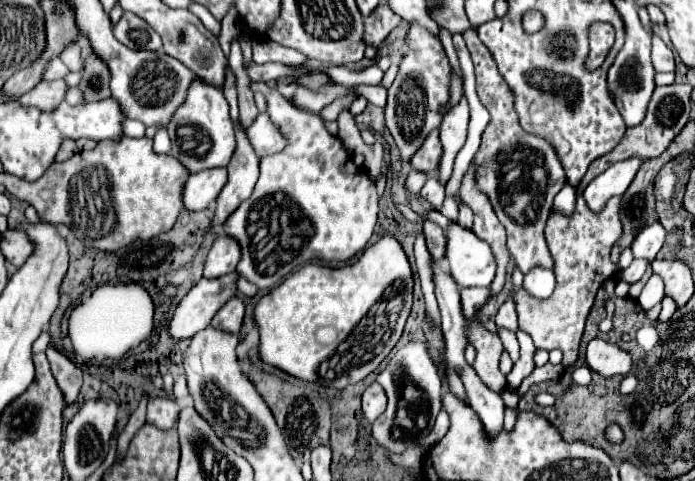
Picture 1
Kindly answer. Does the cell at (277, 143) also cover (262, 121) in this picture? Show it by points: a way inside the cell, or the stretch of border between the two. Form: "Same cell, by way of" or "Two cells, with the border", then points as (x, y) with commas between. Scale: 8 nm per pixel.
Same cell, by way of (265, 134)

